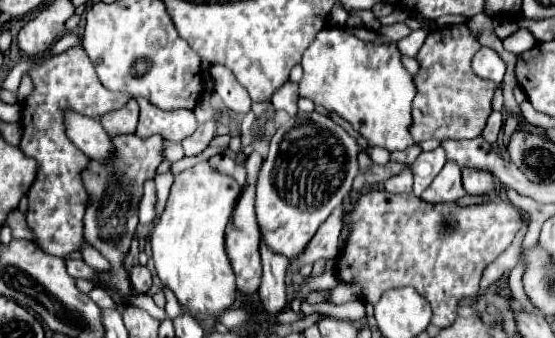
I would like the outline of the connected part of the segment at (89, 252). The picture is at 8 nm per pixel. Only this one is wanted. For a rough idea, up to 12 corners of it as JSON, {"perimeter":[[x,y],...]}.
{"perimeter":[[93,246],[81,256],[93,270],[109,272],[109,264]]}

